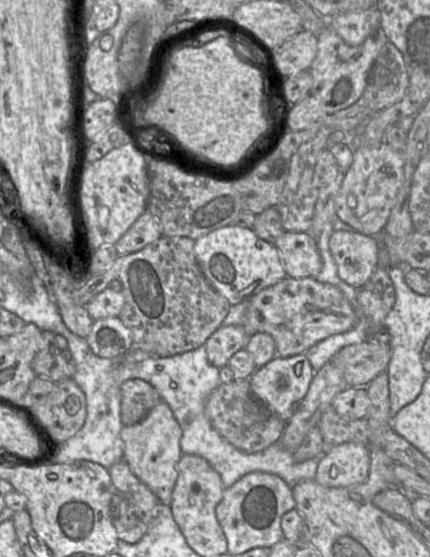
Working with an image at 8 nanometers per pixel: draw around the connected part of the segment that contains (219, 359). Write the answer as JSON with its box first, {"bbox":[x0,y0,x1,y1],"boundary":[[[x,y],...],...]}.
{"bbox":[203,325,250,368],"boundary":[[[243,325],[220,326],[203,345],[208,362],[223,368],[236,352],[245,349],[250,337]]]}

